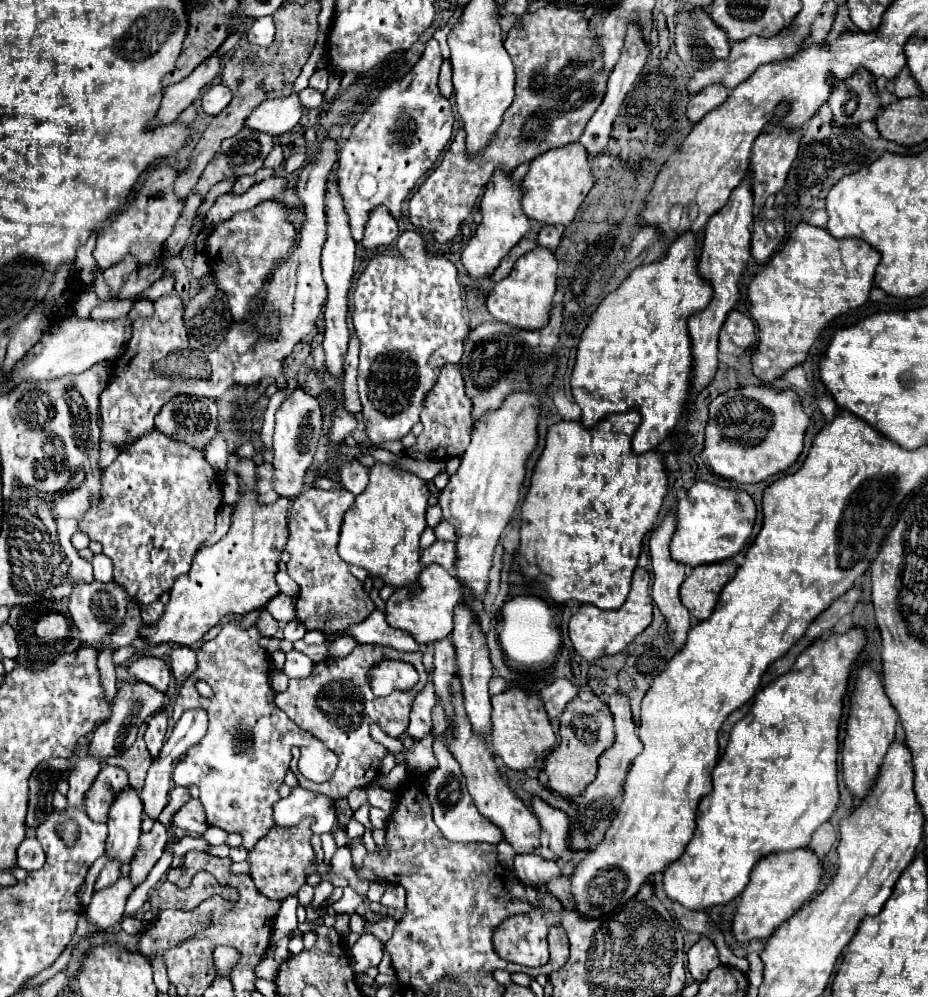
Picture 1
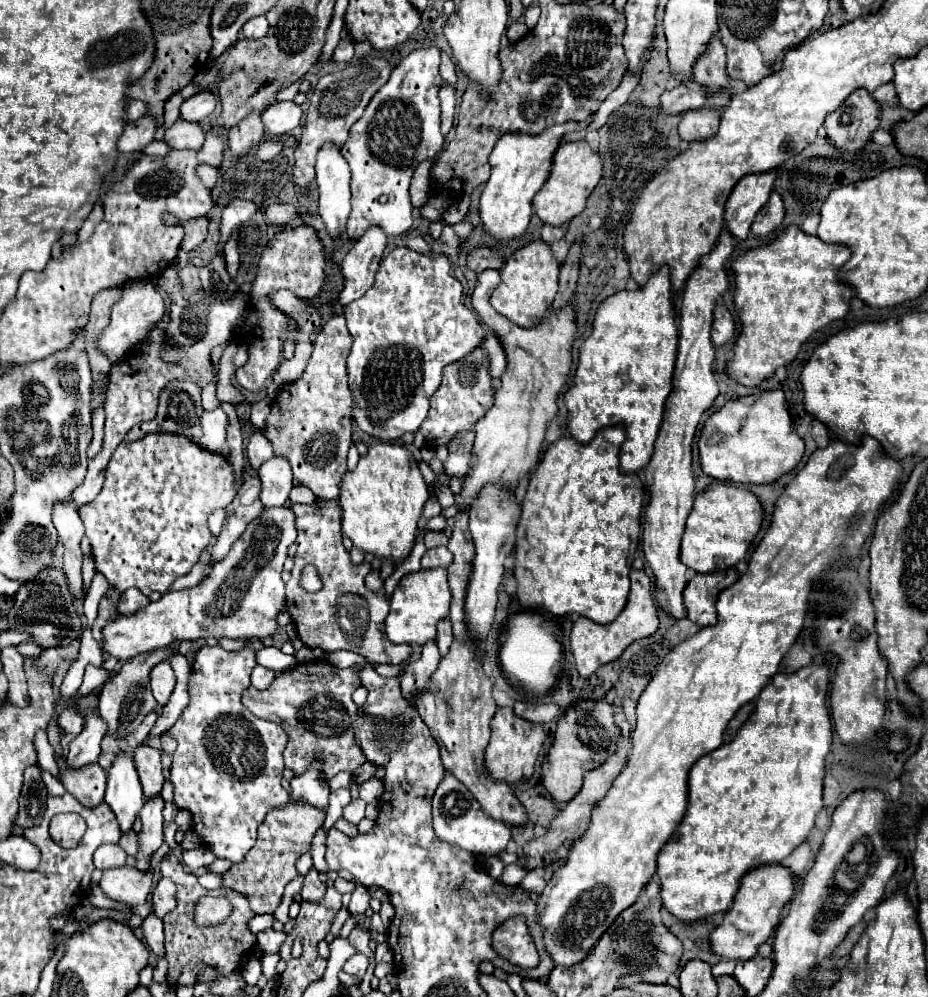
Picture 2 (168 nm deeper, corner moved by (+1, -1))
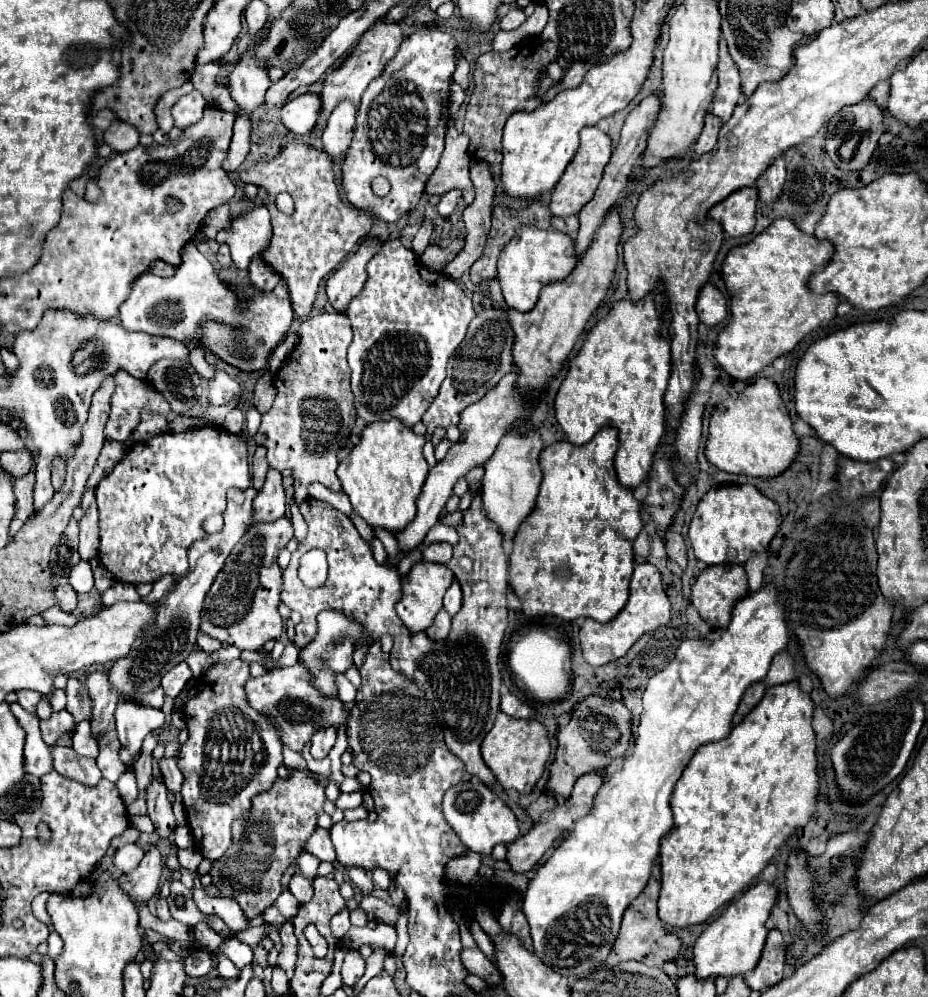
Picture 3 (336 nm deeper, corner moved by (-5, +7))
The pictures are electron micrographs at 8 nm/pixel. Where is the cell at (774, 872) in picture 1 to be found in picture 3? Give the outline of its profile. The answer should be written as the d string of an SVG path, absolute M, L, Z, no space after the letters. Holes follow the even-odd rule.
M759 881L757 885L749 887L737 901L733 901L695 941L693 945L693 963L695 963L695 977L697 981L717 979L717 977L737 977L751 971L763 951L767 939L765 921L771 915L771 907L777 901L777 889L767 883Z

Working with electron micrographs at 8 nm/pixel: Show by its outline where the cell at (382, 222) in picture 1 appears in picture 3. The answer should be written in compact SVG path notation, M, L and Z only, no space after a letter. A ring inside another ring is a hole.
M375 239L363 243L359 251L349 259L345 259L341 269L337 269L327 279L325 291L327 291L329 303L337 313L345 313L351 299L355 299L361 293L365 285L365 261L369 261L369 257L373 257L373 253L377 253L379 247L381 245Z

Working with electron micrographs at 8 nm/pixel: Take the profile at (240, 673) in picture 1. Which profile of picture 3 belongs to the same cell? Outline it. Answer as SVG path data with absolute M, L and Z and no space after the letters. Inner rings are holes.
M241 659L219 663L203 675L201 693L185 705L189 739L177 759L185 775L181 797L195 847L209 861L223 857L225 849L229 849L233 819L249 815L251 797L273 785L277 767L283 763L283 743L277 737L277 729L245 701L243 683L247 679L249 665Z

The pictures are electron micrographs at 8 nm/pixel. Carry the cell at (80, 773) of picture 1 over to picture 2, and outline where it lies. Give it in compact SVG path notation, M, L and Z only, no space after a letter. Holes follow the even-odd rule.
M87 713L85 729L69 743L69 753L65 757L69 767L85 767L99 759L101 753L101 741L105 737L107 727L103 725L103 719L99 713Z

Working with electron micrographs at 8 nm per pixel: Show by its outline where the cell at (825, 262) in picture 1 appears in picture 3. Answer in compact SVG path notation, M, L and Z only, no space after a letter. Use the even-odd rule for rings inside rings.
M775 219L763 233L755 237L755 241L733 247L727 253L723 261L723 281L729 291L731 319L723 331L719 331L719 337L713 345L713 355L717 363L727 371L727 375L739 381L751 379L763 367L773 363L773 359L789 353L813 329L827 325L835 317L839 297L835 293L811 295L807 287L807 277L821 271L829 263L831 253L833 245L829 241L817 241L815 237L799 231L791 219Z

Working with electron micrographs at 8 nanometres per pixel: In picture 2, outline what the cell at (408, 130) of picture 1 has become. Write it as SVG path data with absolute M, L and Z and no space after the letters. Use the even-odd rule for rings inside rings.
M437 47L411 51L391 71L389 81L383 85L383 89L379 89L379 93L375 93L363 117L359 117L359 121L355 121L355 125L351 127L349 139L341 147L341 155L351 167L351 205L353 209L351 209L349 223L347 223L347 235L351 239L361 237L365 229L371 225L379 225L387 233L387 237L395 237L411 229L413 219L411 219L409 185L411 185L413 173L419 163L437 157L445 145L445 139L441 133L441 121L439 121L439 99L437 99L437 91L443 85L443 79L439 75L439 63L441 63L441 51ZM381 195L387 195L385 203L379 203Z

